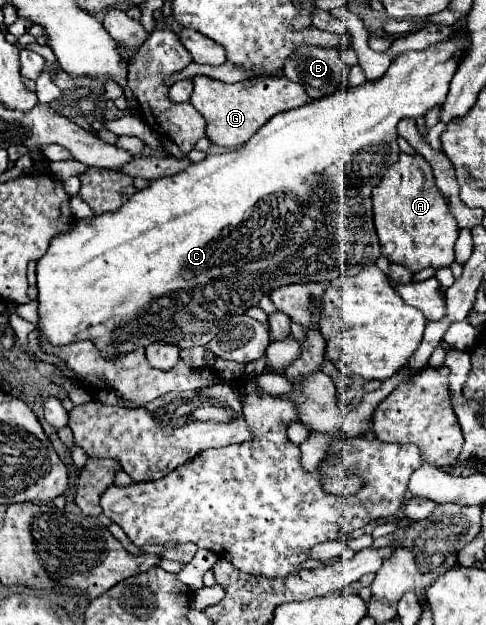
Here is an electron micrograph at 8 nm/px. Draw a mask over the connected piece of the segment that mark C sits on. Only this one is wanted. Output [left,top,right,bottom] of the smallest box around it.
[36,31,468,359]

